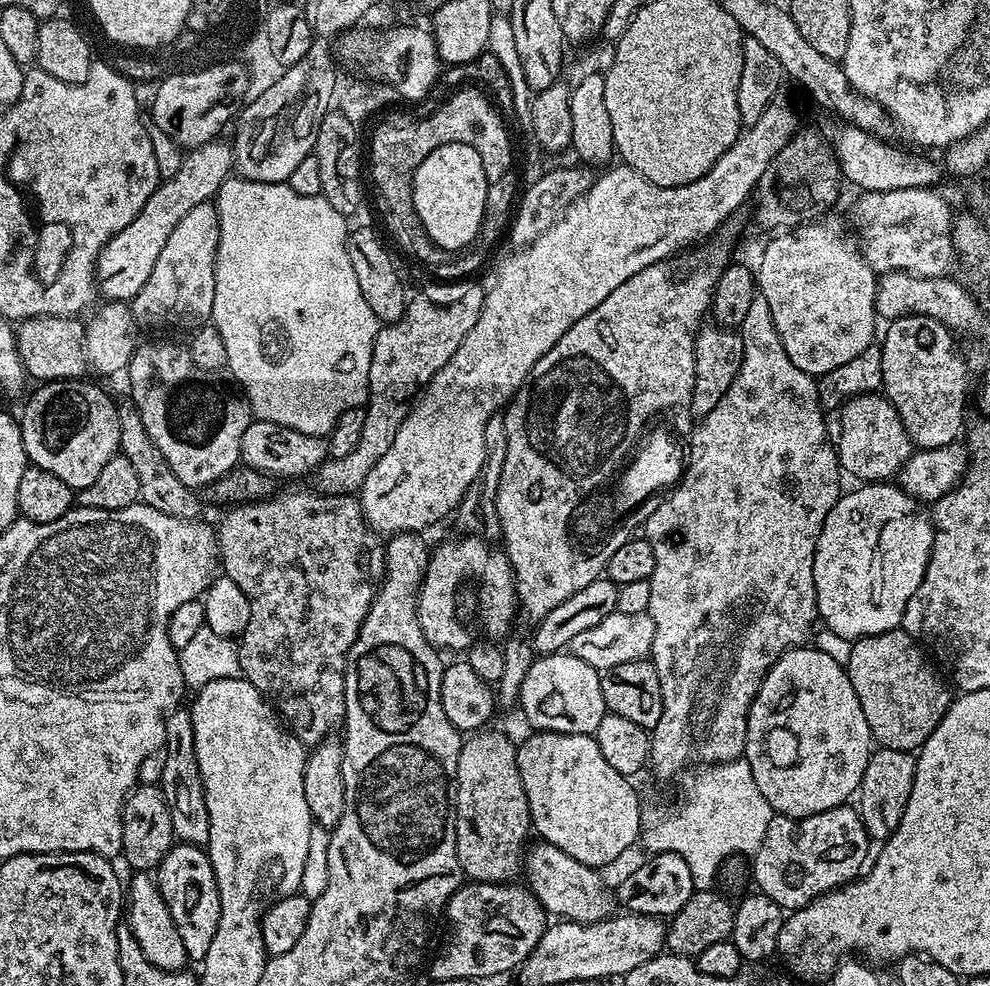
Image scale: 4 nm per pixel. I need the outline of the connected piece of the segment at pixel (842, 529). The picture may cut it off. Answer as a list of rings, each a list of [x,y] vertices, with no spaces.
[[[864,482],[853,492],[845,491],[840,500],[826,514],[826,522],[822,526],[820,536],[816,540],[816,553],[814,554],[814,586],[816,587],[816,611],[819,619],[824,620],[823,627],[829,632],[838,634],[842,638],[855,641],[862,636],[878,635],[886,631],[899,629],[904,622],[906,604],[924,581],[926,566],[932,557],[932,543],[934,542],[935,528],[932,527],[932,518],[929,509],[921,501],[914,499],[910,494],[903,492],[899,486],[892,482]]]

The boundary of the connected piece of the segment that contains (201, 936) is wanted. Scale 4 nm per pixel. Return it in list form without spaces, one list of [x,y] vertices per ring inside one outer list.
[[[173,843],[159,868],[155,869],[154,879],[160,885],[166,906],[170,906],[170,918],[174,918],[174,926],[178,926],[189,961],[203,962],[210,942],[214,942],[214,934],[218,934],[220,917],[220,895],[207,851],[199,844]]]

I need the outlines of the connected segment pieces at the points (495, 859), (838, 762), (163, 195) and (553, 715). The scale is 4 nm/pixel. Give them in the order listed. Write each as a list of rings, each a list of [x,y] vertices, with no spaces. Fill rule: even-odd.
[[[481,730],[475,734],[469,735],[467,739],[460,745],[460,753],[458,754],[458,774],[456,775],[456,794],[454,803],[456,806],[456,849],[458,850],[458,862],[462,866],[465,877],[469,881],[479,882],[482,884],[499,884],[501,882],[512,882],[517,879],[516,875],[521,875],[522,861],[526,855],[526,843],[528,832],[533,831],[532,815],[530,814],[530,806],[526,798],[526,790],[522,786],[522,774],[518,770],[518,758],[516,757],[517,745],[512,744],[512,740],[508,736],[503,736],[500,732],[488,732],[489,730]]]
[[[815,646],[792,648],[786,654],[782,654],[778,658],[778,662],[774,662],[772,669],[764,676],[764,680],[761,682],[748,711],[743,754],[743,759],[748,761],[750,770],[754,774],[754,782],[758,782],[758,790],[762,790],[762,798],[766,798],[766,802],[770,802],[773,813],[788,816],[792,820],[802,821],[808,816],[822,814],[831,808],[847,805],[851,801],[848,799],[851,796],[853,799],[857,795],[862,778],[866,774],[868,759],[872,757],[873,751],[872,731],[866,722],[866,714],[862,714],[862,702],[858,702],[858,694],[854,694],[854,686],[851,685],[851,679],[848,677],[848,670],[845,665],[834,662],[834,658],[822,654]]]
[[[223,139],[211,140],[191,149],[182,162],[182,170],[178,174],[161,179],[160,184],[146,198],[146,206],[138,210],[134,222],[126,226],[104,247],[102,253],[102,292],[112,302],[128,302],[146,286],[146,278],[150,278],[150,270],[154,270],[154,262],[158,262],[158,254],[162,254],[162,246],[166,246],[166,238],[170,238],[170,230],[175,230],[178,222],[194,210],[194,206],[211,201],[220,191],[225,180],[233,171],[233,145],[223,144]]]
[[[561,650],[533,659],[530,670],[520,687],[518,708],[541,732],[565,732],[579,736],[592,736],[598,730],[598,722],[606,715],[602,698],[601,673],[582,658]]]

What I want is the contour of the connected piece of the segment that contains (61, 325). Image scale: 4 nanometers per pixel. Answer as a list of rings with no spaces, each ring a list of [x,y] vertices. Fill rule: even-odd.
[[[35,316],[19,321],[24,331],[22,342],[16,342],[18,354],[24,363],[24,371],[36,382],[50,380],[79,380],[89,371],[88,355],[84,349],[83,319],[74,316]]]

